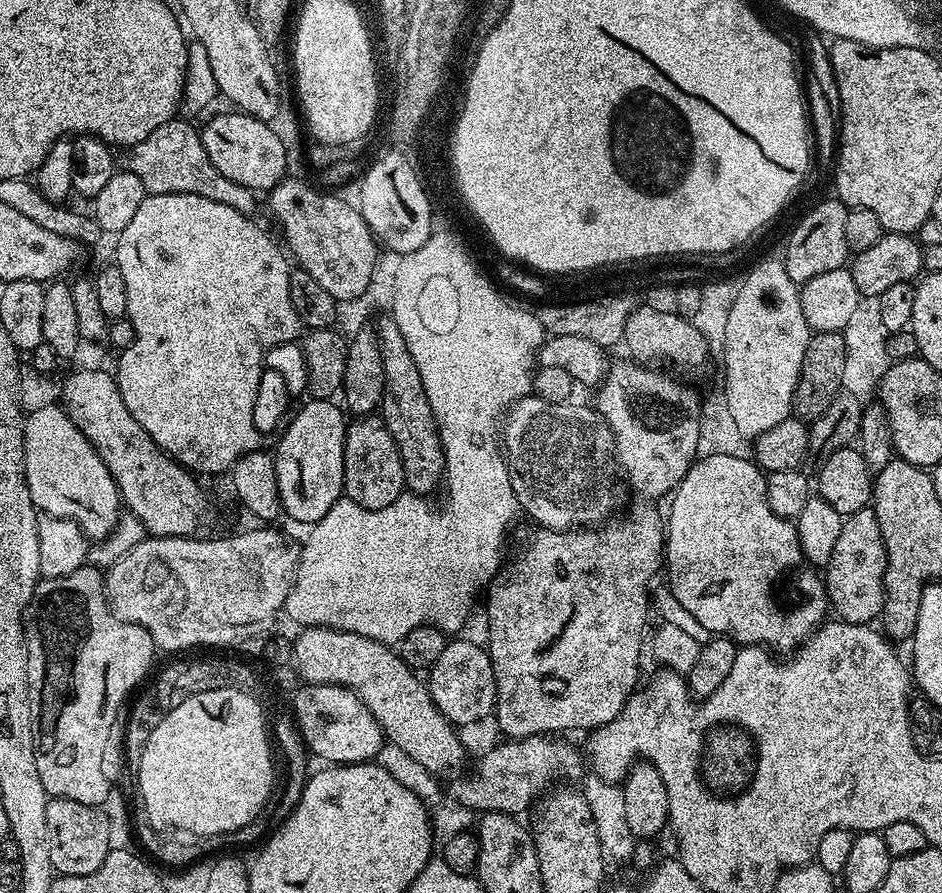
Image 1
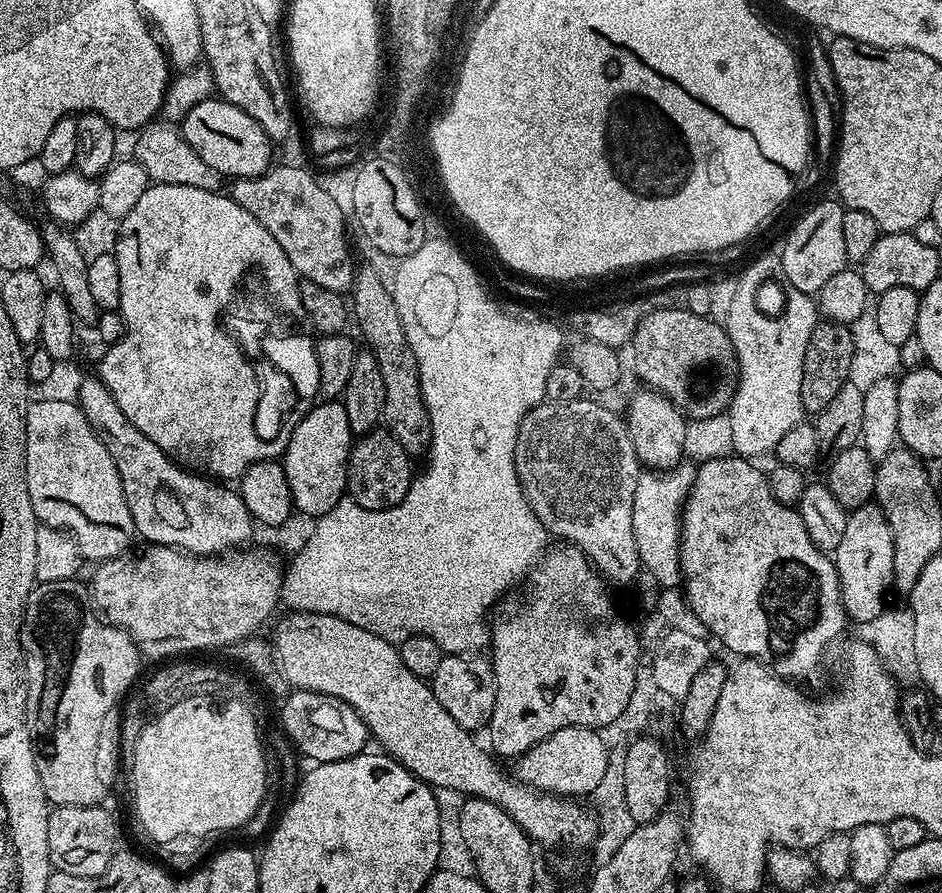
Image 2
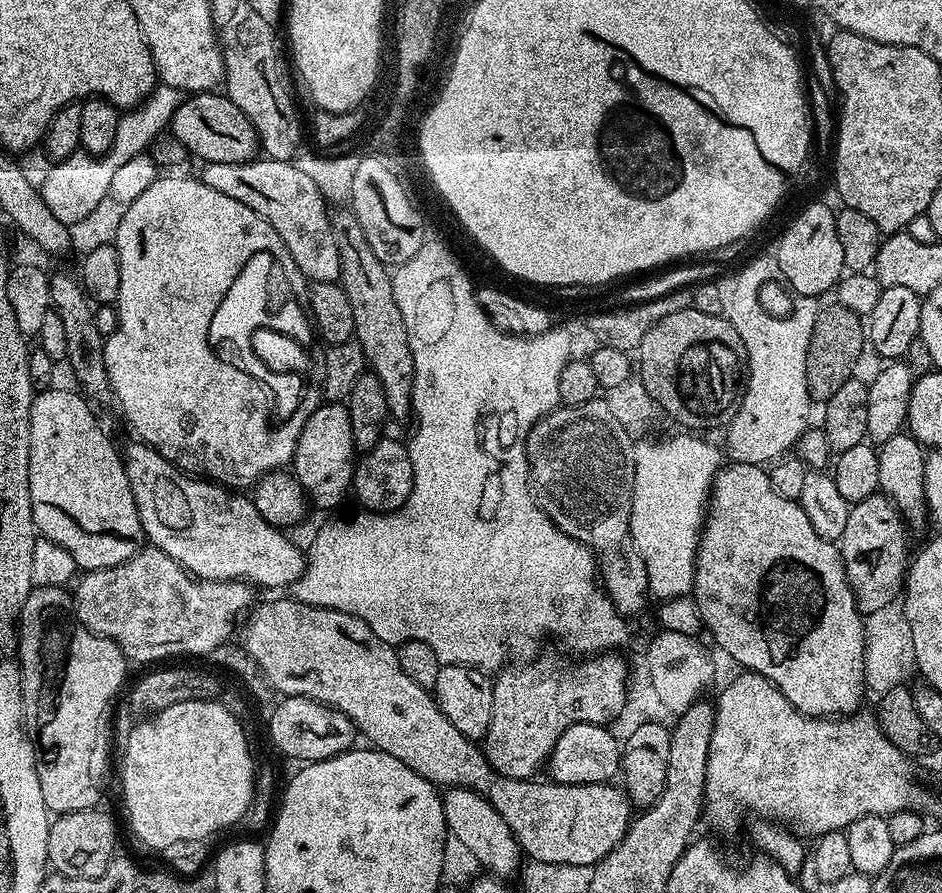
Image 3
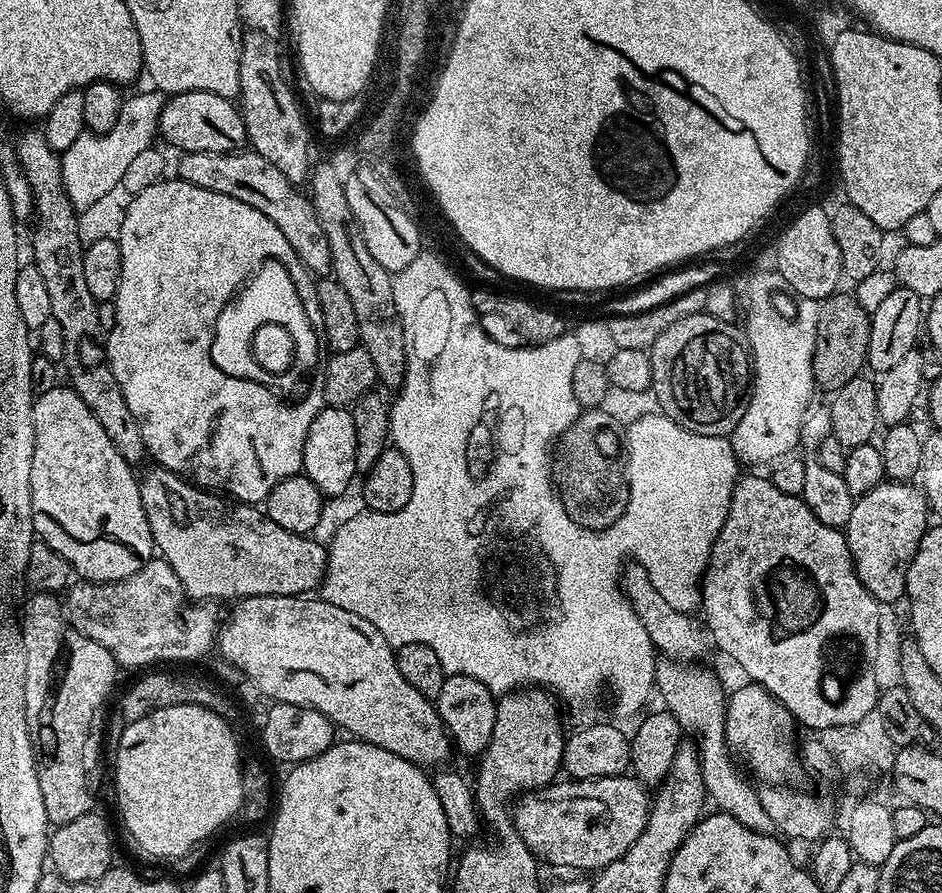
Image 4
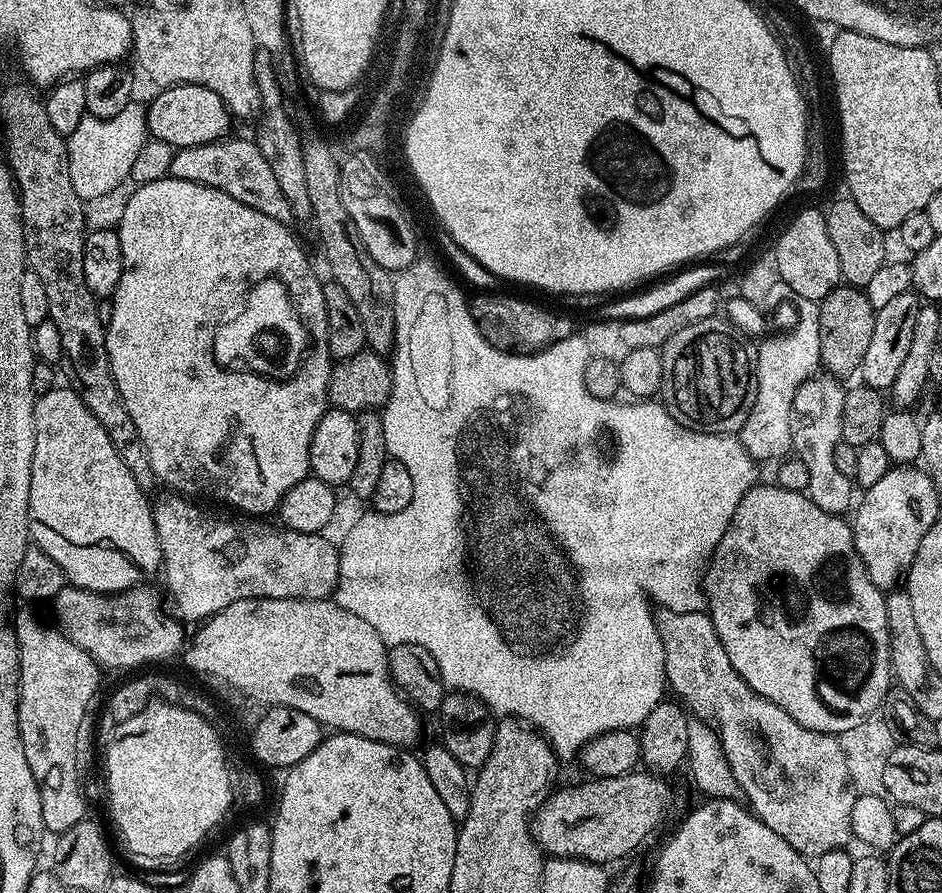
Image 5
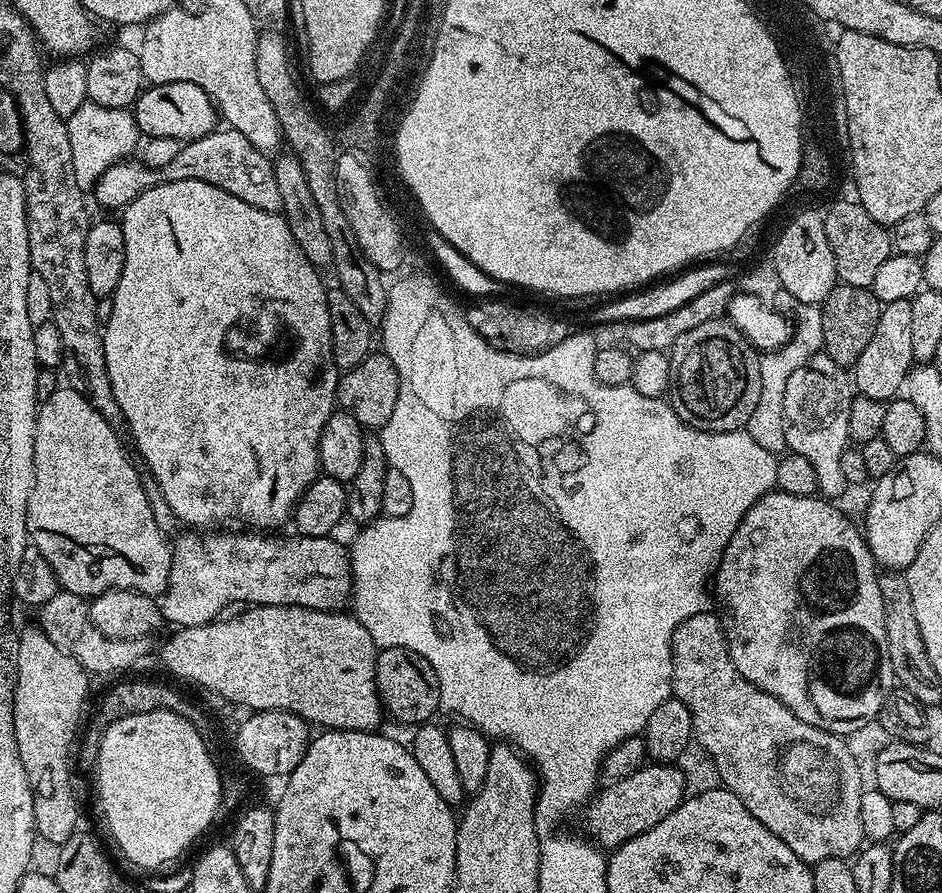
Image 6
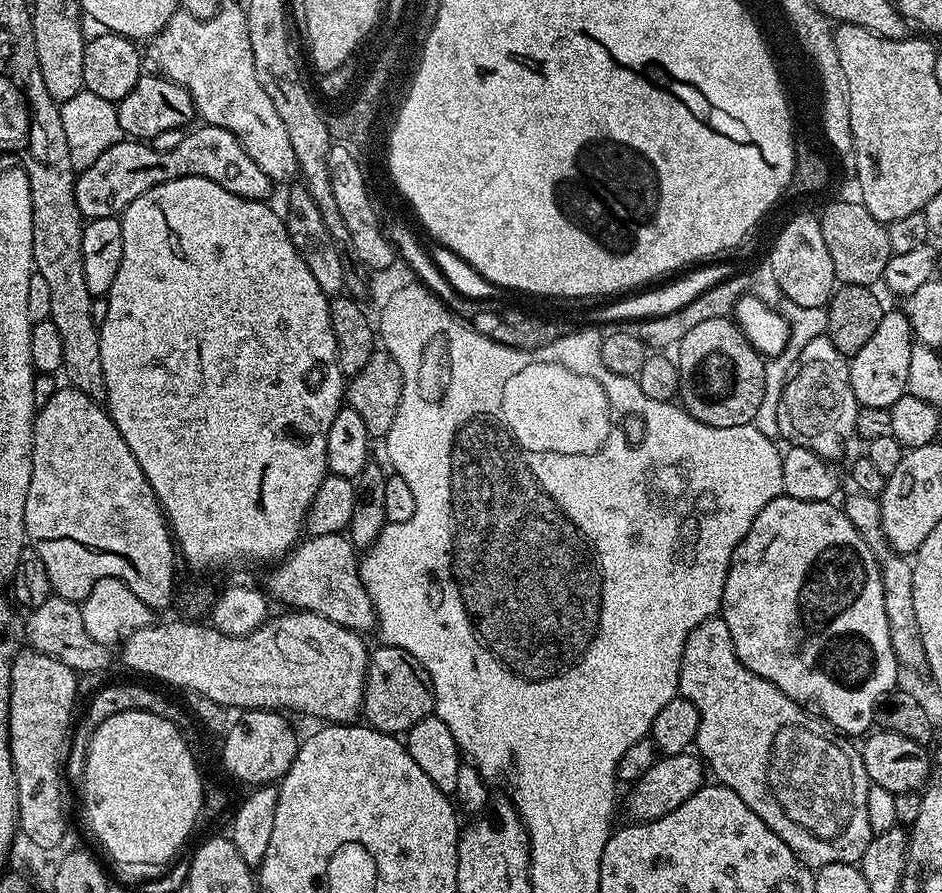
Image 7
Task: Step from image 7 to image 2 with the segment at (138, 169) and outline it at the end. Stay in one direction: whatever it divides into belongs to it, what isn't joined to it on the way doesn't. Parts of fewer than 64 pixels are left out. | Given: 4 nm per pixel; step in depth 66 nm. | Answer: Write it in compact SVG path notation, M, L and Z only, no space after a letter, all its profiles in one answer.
M280 164L273 166L260 176L246 178L245 180L232 180L230 195L238 206L250 210L270 234L274 234L274 242L286 250L286 258L290 258L290 266L294 266L296 275L309 280L318 282L318 286L326 286L326 290L344 294L351 289L354 277L358 271L357 265L352 265L352 248L348 245L348 228L346 217L338 208L337 203L326 194L319 184L317 177L309 173L309 169L292 168L289 165Z

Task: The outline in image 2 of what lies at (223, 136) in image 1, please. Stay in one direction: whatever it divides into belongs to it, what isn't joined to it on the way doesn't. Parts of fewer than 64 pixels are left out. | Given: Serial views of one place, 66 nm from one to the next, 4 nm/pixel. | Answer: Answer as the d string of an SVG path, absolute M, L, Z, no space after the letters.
M209 98L194 106L182 121L182 131L186 142L194 146L194 154L222 178L245 180L260 176L273 167L274 141L246 110L238 110L238 106L223 98Z

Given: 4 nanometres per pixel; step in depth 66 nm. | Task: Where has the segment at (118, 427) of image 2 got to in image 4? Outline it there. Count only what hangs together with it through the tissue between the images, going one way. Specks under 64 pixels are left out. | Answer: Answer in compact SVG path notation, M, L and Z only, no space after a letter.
M152 466L139 482L155 551L178 574L189 601L303 596L319 589L328 565L328 549L311 535L290 534L290 530L270 522L259 507L229 502L223 495L198 488L159 466Z

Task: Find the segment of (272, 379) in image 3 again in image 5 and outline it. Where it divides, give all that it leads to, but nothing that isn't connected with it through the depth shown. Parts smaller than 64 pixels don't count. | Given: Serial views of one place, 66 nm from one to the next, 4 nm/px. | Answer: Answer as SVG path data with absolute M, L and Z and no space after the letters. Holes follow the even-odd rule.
M269 278L255 285L243 304L244 309L237 316L229 315L216 327L216 335L219 343L224 343L225 354L236 356L235 367L241 372L253 372L269 378L284 378L288 368L299 369L309 351L310 337L297 305L292 303L292 298L288 295L287 286ZM265 332L272 332L280 339L273 354L264 352L259 344Z

